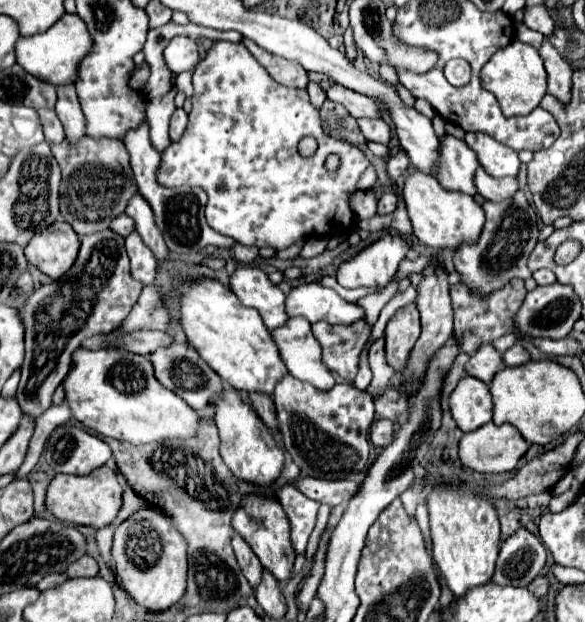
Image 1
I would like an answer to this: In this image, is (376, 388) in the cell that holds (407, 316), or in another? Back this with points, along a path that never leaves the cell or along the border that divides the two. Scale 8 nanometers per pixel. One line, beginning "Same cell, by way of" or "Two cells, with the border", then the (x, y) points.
Two cells, with the border (384, 338), (385, 354), (386, 359), (388, 360), (388, 365), (390, 365), (390, 367), (393, 367), (395, 370), (398, 371)

